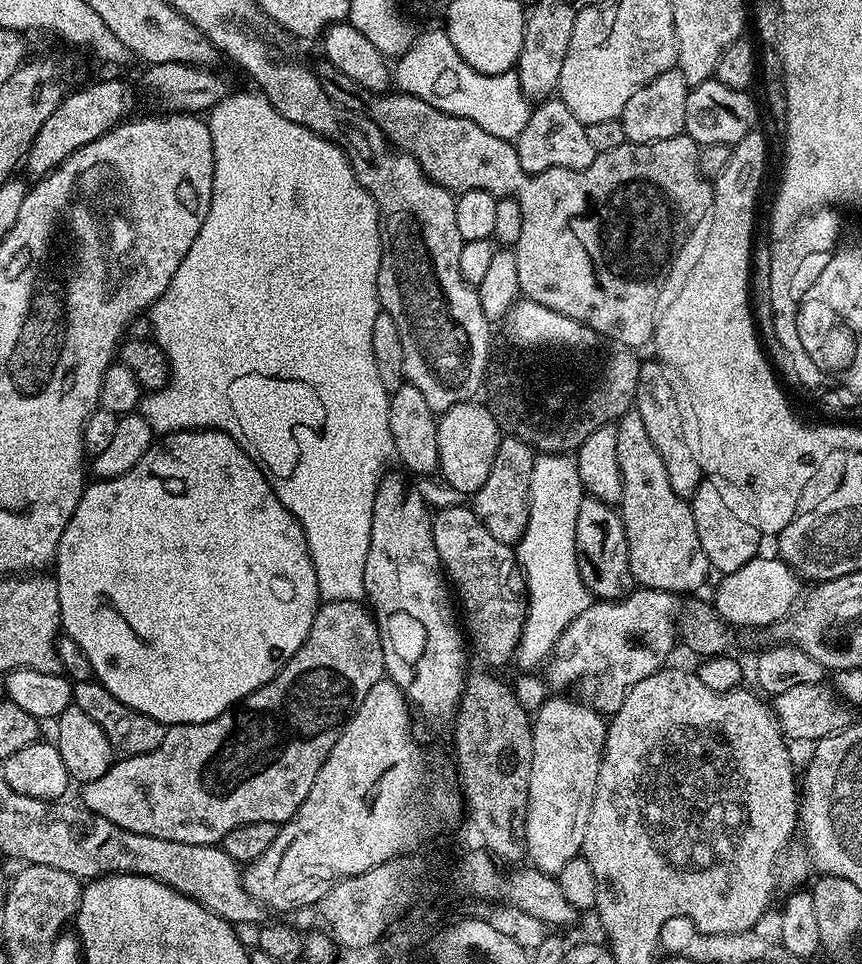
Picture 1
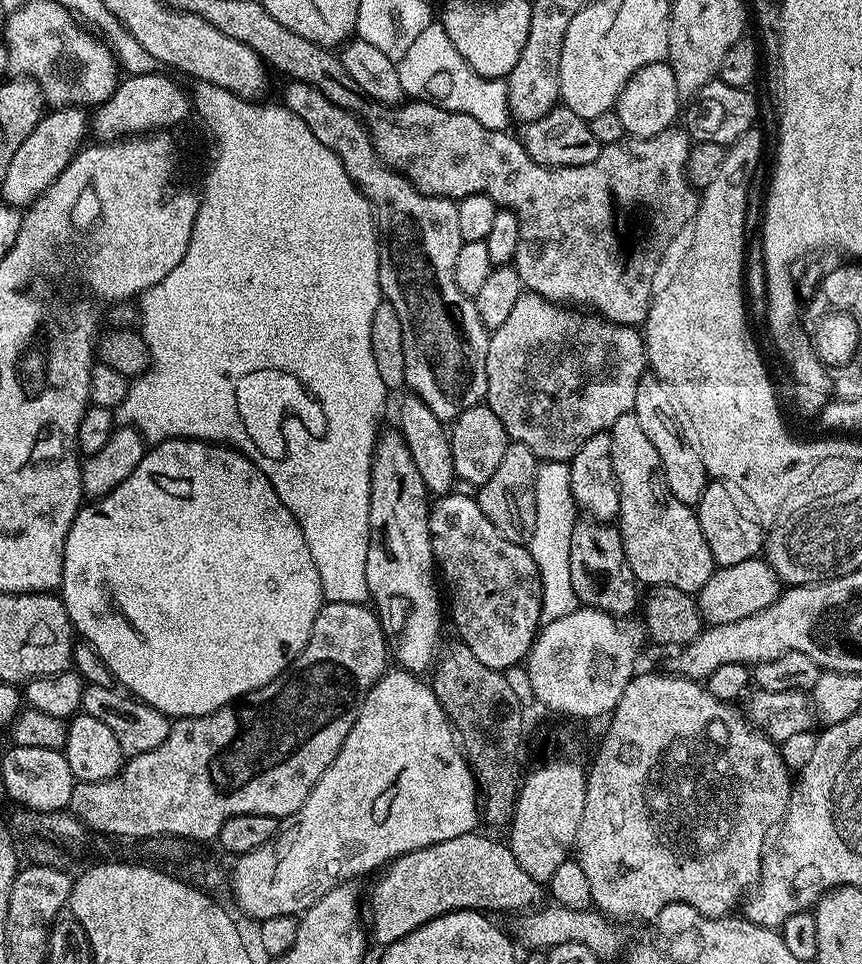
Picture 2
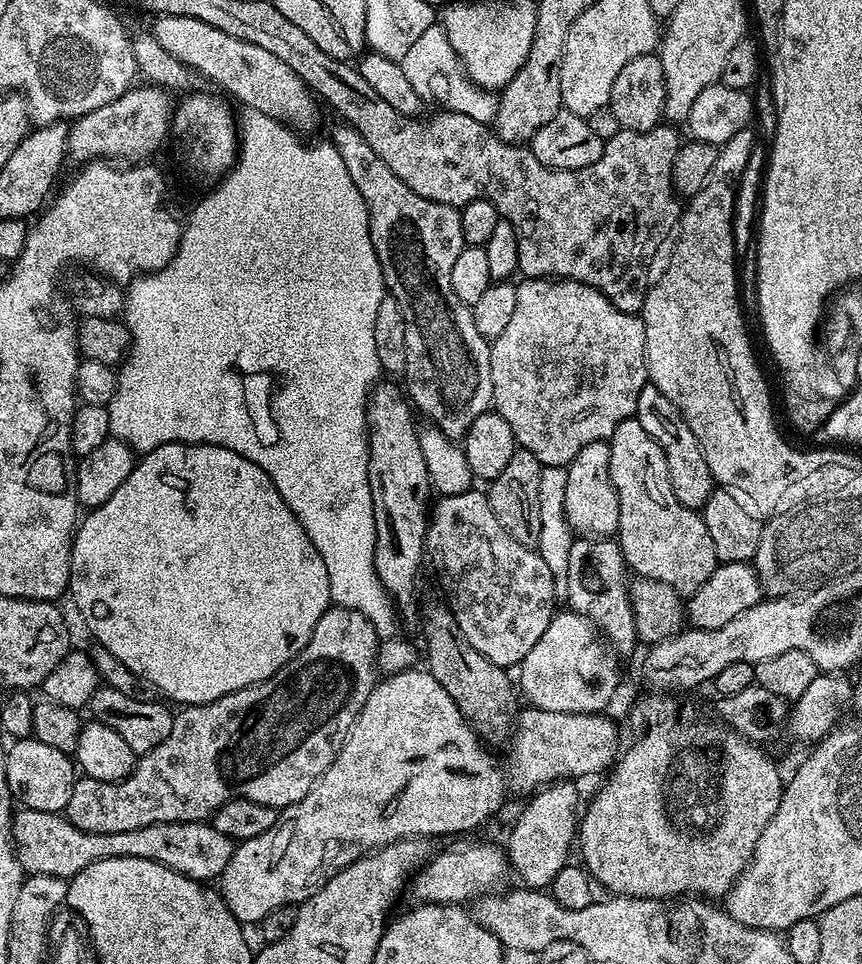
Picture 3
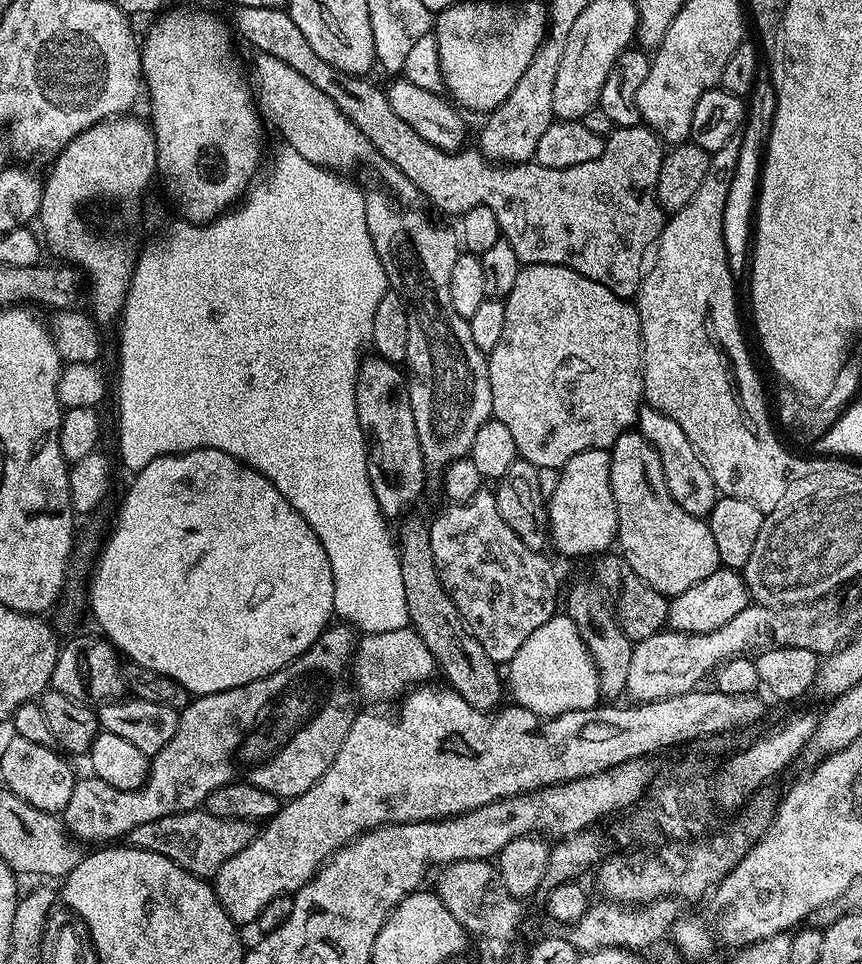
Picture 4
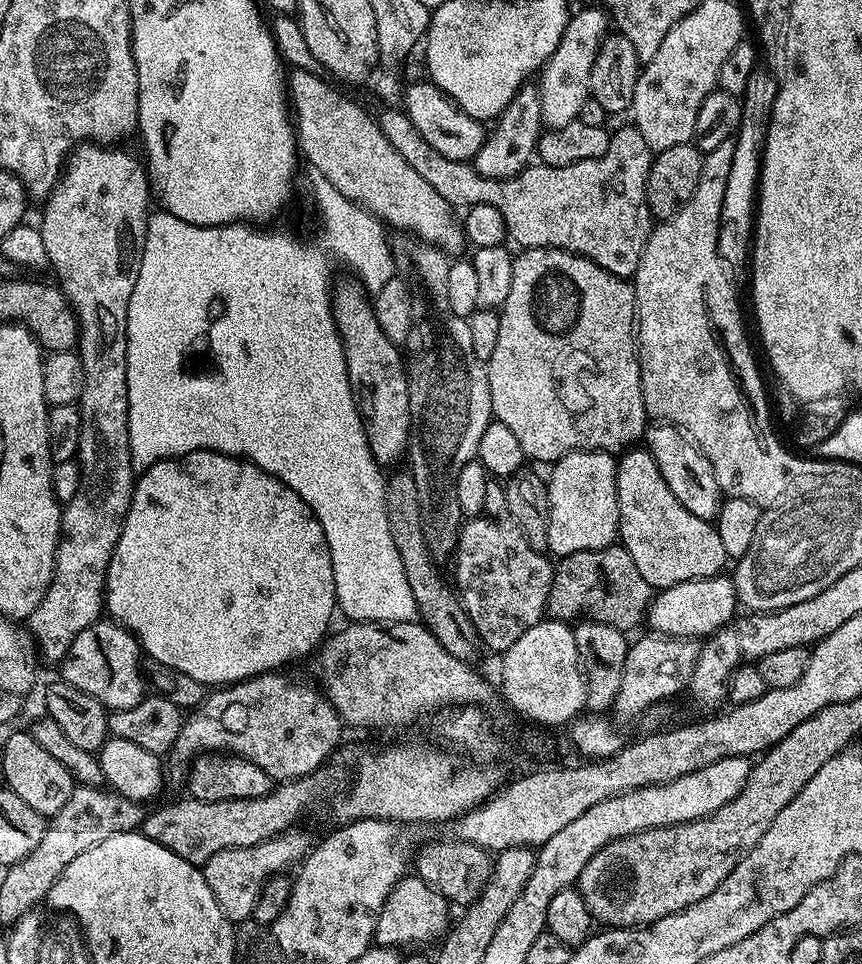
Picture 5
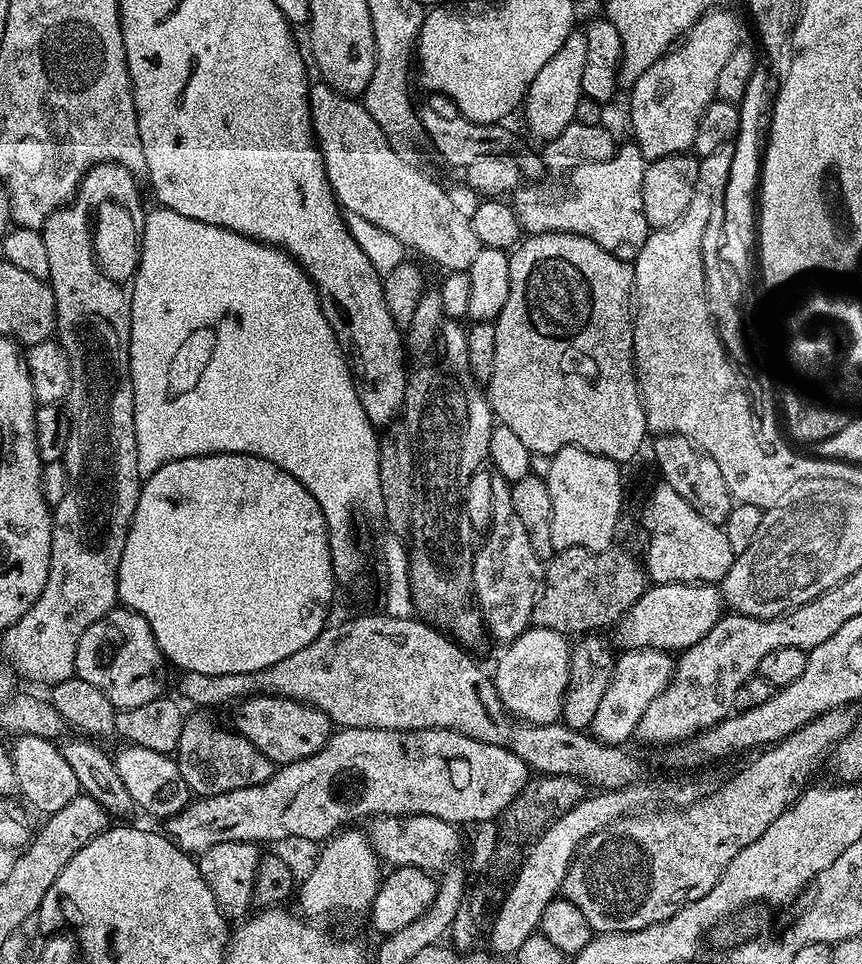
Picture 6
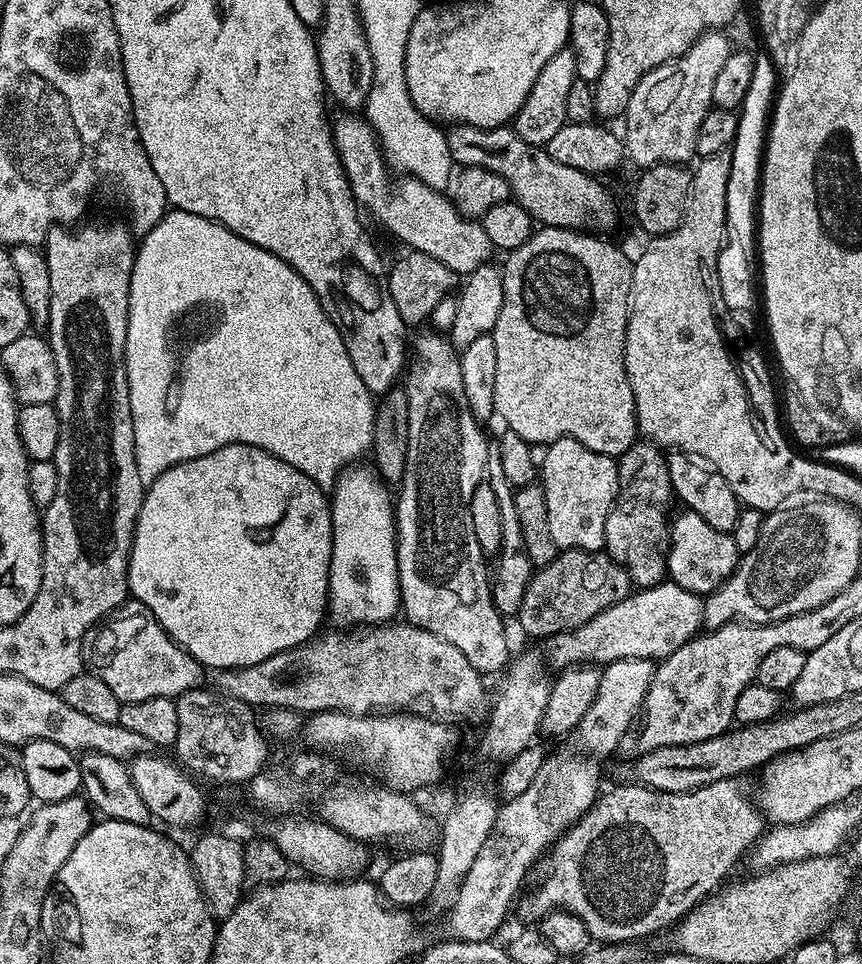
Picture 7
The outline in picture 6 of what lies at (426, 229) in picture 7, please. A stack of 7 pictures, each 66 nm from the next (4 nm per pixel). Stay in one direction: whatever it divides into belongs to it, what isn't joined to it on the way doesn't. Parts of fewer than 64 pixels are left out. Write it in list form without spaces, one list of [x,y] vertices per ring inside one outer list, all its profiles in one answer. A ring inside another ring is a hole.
[[[316,82],[308,89],[308,105],[312,111],[312,130],[316,134],[316,144],[320,147],[326,178],[336,195],[336,202],[345,213],[353,212],[360,220],[381,228],[388,236],[393,236],[400,244],[413,248],[420,256],[433,260],[445,273],[467,272],[474,254],[481,248],[481,242],[474,234],[467,211],[459,212],[448,192],[440,184],[435,184],[420,168],[404,160],[393,141],[370,118],[363,103],[351,96],[333,90],[330,85]]]

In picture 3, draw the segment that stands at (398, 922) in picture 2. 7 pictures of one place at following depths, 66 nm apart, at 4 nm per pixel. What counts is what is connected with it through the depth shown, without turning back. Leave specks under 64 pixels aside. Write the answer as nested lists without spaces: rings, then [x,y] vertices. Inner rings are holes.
[[[460,838],[457,844],[444,848],[435,853],[432,859],[415,873],[410,880],[410,892],[412,888],[413,901],[416,904],[455,904],[467,905],[478,896],[487,896],[497,890],[503,889],[510,877],[510,865],[505,849],[496,844],[479,844],[474,838]]]

